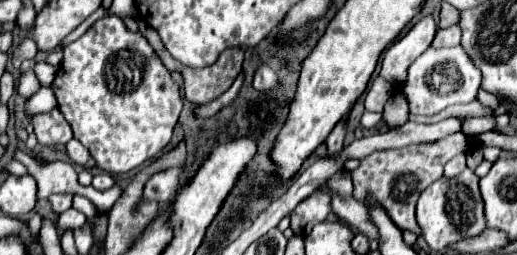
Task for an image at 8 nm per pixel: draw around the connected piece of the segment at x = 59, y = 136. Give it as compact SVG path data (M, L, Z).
M54 108L52 112L34 114L30 116L30 122L42 146L56 146L72 140L72 128L70 124L66 124L66 120L62 120L62 114L58 112L58 108Z

